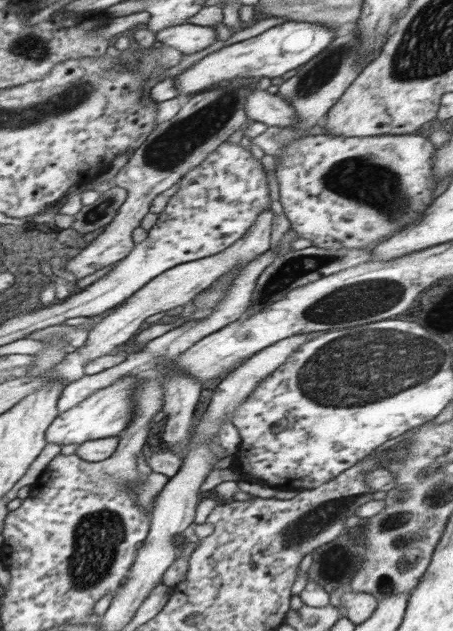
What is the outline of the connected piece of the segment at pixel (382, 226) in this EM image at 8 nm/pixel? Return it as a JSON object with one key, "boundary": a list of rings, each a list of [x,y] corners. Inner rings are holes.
{"boundary":[[[320,134],[303,136],[287,144],[281,152],[276,177],[280,201],[290,220],[290,228],[298,234],[298,239],[311,240],[311,246],[327,251],[364,248],[397,230],[402,231],[434,201],[433,192],[437,186],[432,171],[435,150],[428,137],[413,134],[365,137]]]}

